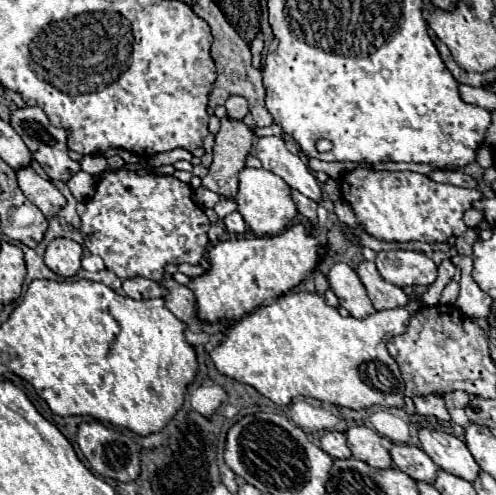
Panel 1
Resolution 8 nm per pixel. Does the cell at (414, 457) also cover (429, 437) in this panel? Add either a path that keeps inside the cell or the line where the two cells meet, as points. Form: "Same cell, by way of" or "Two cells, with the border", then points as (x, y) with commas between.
Two cells, with the border (418, 443), (419, 447), (422, 447), (422, 450), (430, 456), (434, 464), (437, 464), (439, 468)

